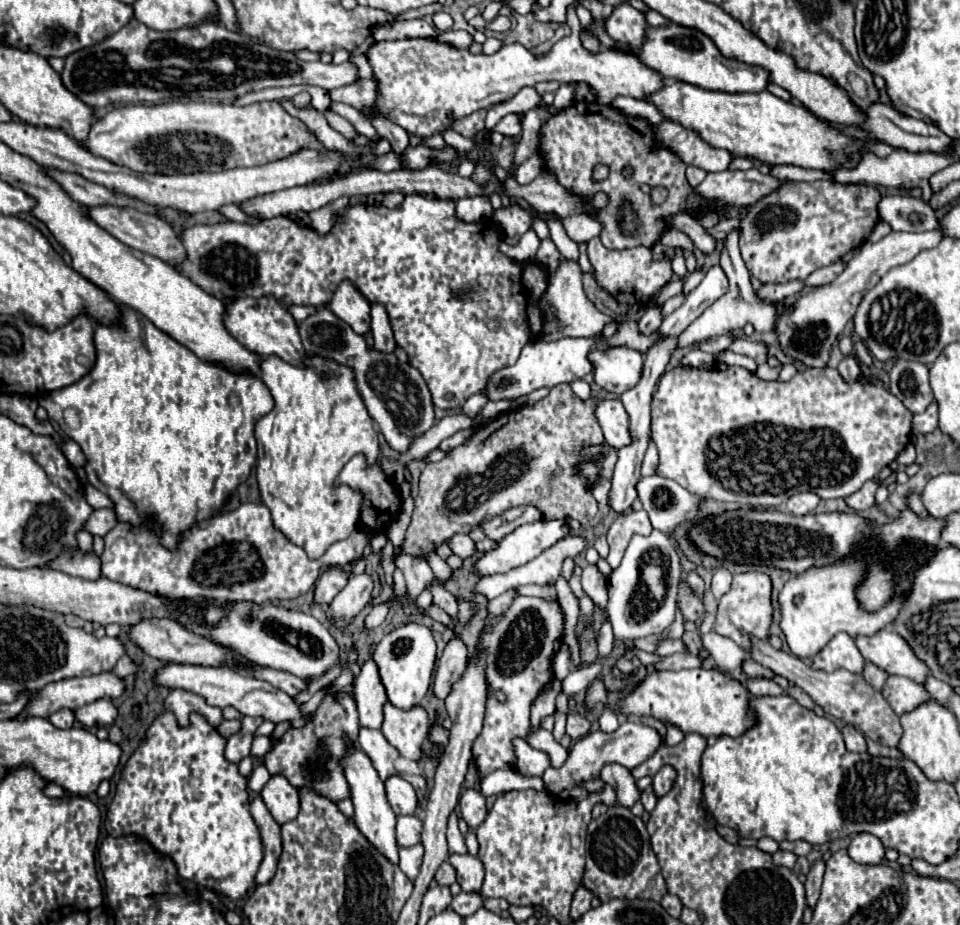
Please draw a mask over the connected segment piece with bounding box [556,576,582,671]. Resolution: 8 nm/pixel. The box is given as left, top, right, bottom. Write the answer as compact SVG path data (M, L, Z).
M558 576L556 590L558 590L560 606L564 610L564 642L570 646L573 670L576 671L582 668L579 645L574 640L574 628L576 628L576 622L578 622L578 600L572 594L568 580L564 576Z

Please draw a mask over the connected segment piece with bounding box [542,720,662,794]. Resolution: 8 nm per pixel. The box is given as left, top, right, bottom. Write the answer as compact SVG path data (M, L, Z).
M634 720L634 722L624 722L620 724L620 728L612 734L604 734L604 732L590 732L588 736L584 736L582 740L574 742L574 746L568 752L568 760L564 762L564 768L548 768L548 772L544 772L544 782L550 794L558 794L564 788L574 788L578 786L582 780L592 780L594 776L598 776L600 768L606 762L618 762L626 768L636 768L640 764L644 764L658 748L662 746L662 736L658 730L644 726L642 722Z

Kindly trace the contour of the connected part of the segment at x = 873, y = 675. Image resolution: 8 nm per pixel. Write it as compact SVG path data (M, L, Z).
M866 664L862 676L864 676L864 680L866 680L872 688L876 688L876 690L882 690L884 684L886 684L886 680L888 680L888 674L886 674L884 670L876 668L874 664Z

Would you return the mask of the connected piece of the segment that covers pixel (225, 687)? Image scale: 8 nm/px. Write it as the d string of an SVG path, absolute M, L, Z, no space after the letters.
M168 664L164 670L158 670L156 682L168 688L184 688L194 694L200 694L208 700L208 704L218 708L234 706L244 716L260 716L274 724L288 722L290 728L304 728L314 718L314 712L304 714L300 710L300 704L294 702L294 698L288 696L286 692L280 692L280 688L224 666L206 668L206 666L188 666L188 664Z

